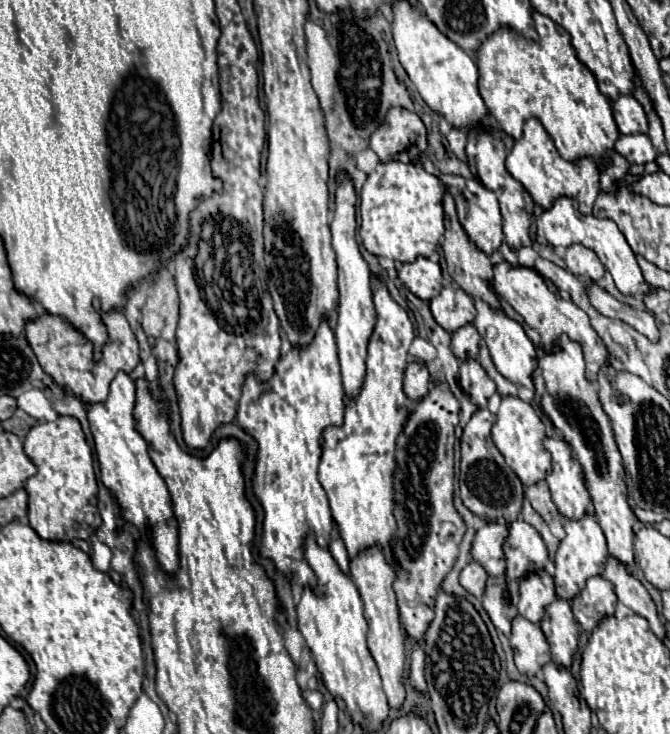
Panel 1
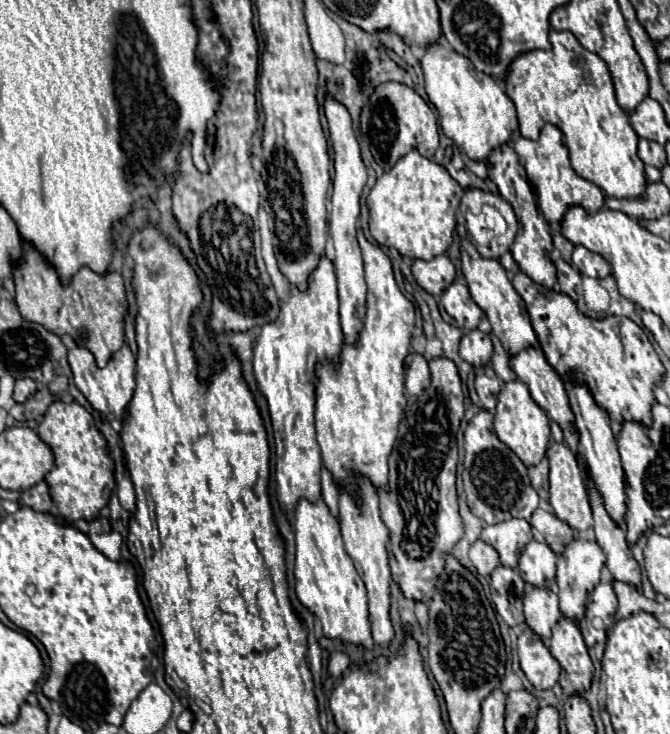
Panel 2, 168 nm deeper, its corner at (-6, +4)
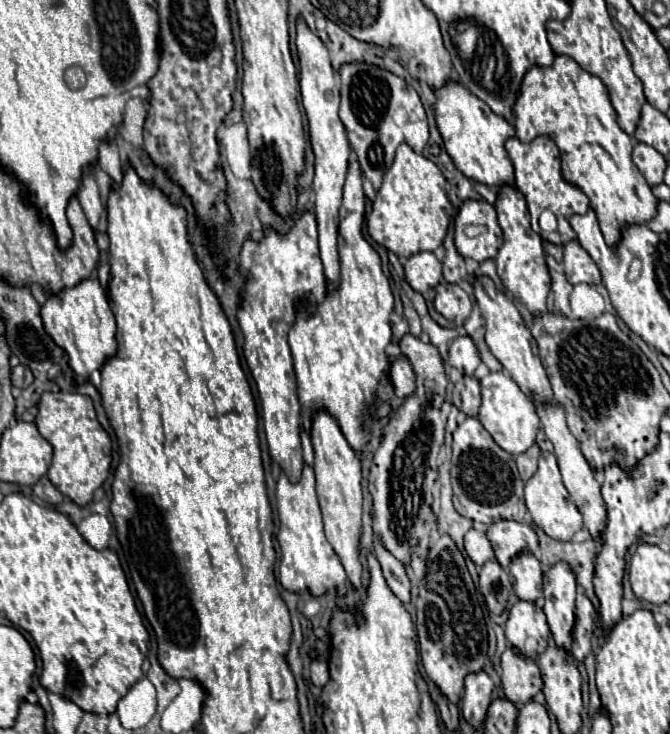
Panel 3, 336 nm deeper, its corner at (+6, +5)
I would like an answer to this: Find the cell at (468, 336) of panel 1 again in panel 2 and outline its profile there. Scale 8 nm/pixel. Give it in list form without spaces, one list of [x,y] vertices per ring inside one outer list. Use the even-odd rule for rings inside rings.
[[[470,330],[460,340],[460,356],[472,364],[472,366],[484,366],[492,356],[492,342],[488,334],[476,330]]]

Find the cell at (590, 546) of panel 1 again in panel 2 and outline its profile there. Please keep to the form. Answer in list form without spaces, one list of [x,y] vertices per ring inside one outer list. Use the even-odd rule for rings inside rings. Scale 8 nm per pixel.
[[[574,536],[574,540],[566,546],[566,550],[558,558],[558,576],[556,576],[560,610],[562,610],[564,616],[578,620],[584,614],[584,608],[586,608],[586,602],[588,602],[588,594],[600,582],[600,574],[602,574],[604,564],[606,564],[606,556],[604,556],[602,548],[594,540],[586,540],[582,536]]]

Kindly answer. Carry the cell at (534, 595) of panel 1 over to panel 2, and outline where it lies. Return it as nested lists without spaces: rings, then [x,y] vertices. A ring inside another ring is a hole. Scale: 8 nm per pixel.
[[[532,586],[524,596],[524,614],[528,626],[542,638],[548,640],[552,634],[552,624],[562,616],[558,608],[558,596],[550,588]]]

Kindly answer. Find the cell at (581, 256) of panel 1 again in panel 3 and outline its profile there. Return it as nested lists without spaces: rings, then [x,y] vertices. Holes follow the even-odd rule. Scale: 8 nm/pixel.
[[[570,241],[564,245],[564,267],[566,267],[566,279],[572,285],[578,285],[578,283],[598,285],[600,283],[600,271],[596,263],[580,247],[578,241]]]

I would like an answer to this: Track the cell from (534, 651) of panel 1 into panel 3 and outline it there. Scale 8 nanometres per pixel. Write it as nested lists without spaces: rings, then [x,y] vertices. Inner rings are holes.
[[[506,649],[502,655],[502,687],[508,701],[522,705],[542,689],[542,675],[534,659]]]

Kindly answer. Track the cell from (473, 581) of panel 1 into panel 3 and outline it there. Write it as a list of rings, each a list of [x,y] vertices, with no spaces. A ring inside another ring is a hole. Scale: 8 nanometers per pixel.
[[[470,529],[464,537],[464,547],[466,547],[466,553],[472,557],[472,561],[476,563],[476,567],[482,567],[488,559],[494,559],[492,543],[488,541],[484,531]]]

